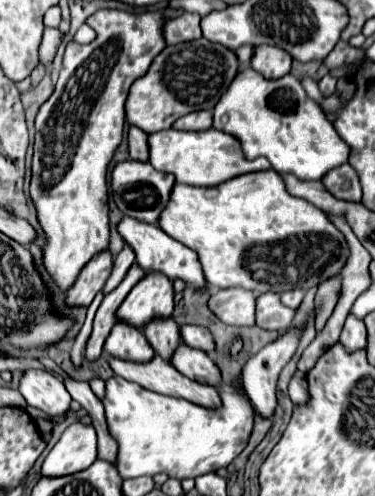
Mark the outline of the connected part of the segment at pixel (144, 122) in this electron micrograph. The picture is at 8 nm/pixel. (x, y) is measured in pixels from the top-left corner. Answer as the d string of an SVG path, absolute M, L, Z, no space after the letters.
M199 38L195 42L181 42L179 46L167 46L151 64L149 72L133 82L131 94L127 98L127 122L131 126L137 126L145 130L147 134L169 130L173 122L179 116L185 116L189 112L197 110L213 110L219 102L221 94L227 92L227 86L235 80L235 74L239 74L239 58L233 50L219 46L217 42L207 42L207 38Z

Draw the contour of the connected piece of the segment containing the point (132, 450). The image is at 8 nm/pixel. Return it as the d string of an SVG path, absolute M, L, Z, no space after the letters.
M119 376L109 378L105 384L107 384L107 394L103 398L105 418L109 420L109 434L119 444L115 464L121 478L139 478L139 476L155 476L155 474L167 474L169 478L177 478L177 480L197 478L209 472L217 472L219 468L227 468L241 454L243 446L249 440L253 428L253 408L249 400L239 392L229 396L225 390L219 388L223 406L217 410L207 410L203 406L195 406L181 398L171 398L145 390L135 382L129 382Z

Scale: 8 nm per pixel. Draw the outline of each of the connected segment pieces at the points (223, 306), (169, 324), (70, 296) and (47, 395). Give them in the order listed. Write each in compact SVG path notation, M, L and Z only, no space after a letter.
M227 288L227 290L219 290L209 298L209 308L225 324L255 326L255 314L257 314L255 298L257 294L251 290Z
M163 318L163 320L153 320L151 324L145 326L143 334L147 336L149 344L153 346L153 350L165 360L171 360L171 354L177 350L177 346L183 342L179 338L179 324L171 318Z
M103 250L87 262L87 266L79 272L79 278L67 292L67 304L71 306L89 306L95 294L105 286L113 268L113 254Z
M27 370L21 378L19 392L29 406L51 416L67 412L71 404L71 394L65 384L47 370Z

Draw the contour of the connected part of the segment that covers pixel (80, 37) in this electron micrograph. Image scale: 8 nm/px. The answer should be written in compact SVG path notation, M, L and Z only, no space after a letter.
M83 24L75 33L74 40L76 42L82 44L88 44L93 41L96 37L95 31L88 26L87 24Z

